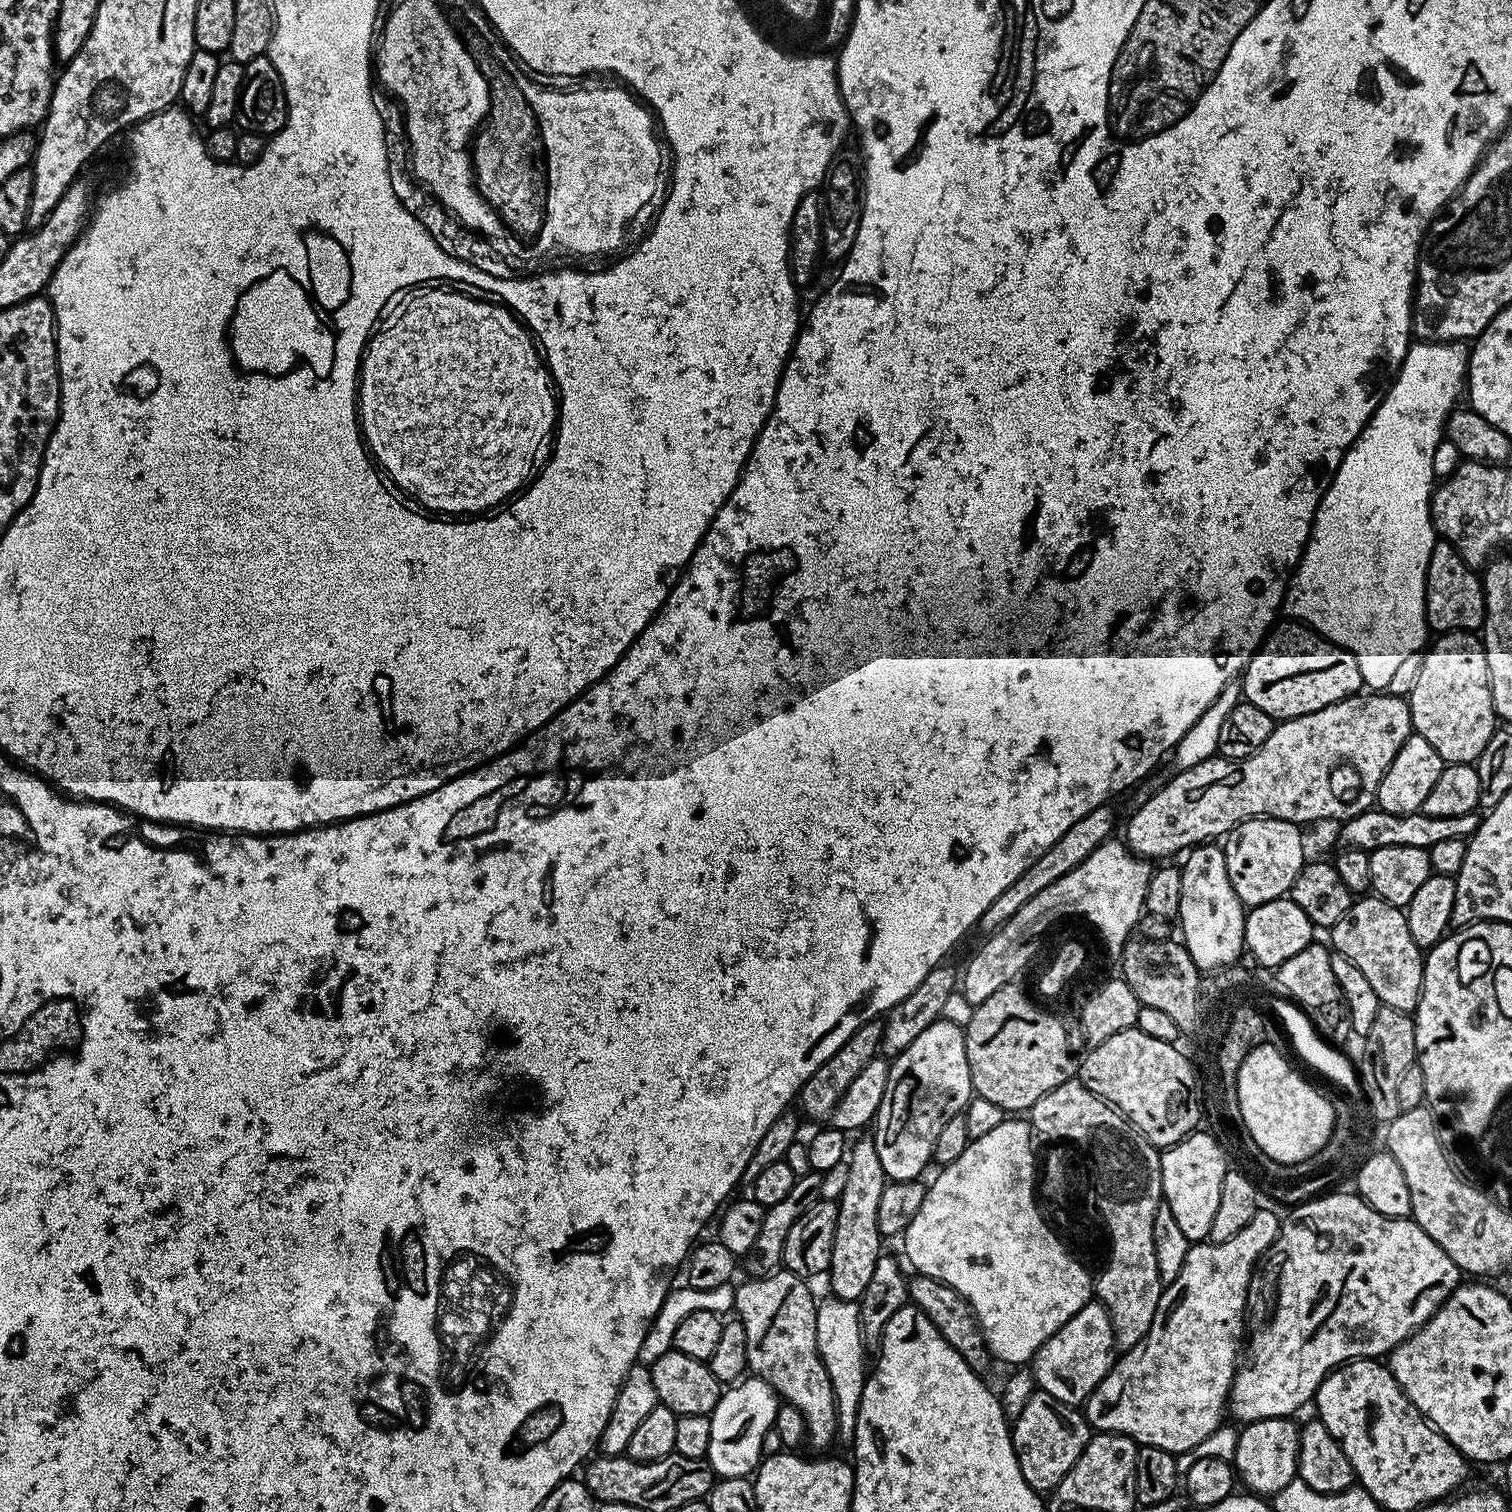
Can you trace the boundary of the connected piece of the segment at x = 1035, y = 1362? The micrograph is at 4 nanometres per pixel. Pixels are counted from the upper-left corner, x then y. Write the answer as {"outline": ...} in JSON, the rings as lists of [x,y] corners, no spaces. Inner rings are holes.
{"outline":[[[1089,1302],[1037,1350],[1030,1361],[1030,1371],[1036,1377],[1039,1391],[1054,1394],[1058,1402],[1080,1406],[1100,1385],[1102,1378],[1106,1378],[1117,1356],[1118,1345],[1110,1314],[1103,1304]]]}

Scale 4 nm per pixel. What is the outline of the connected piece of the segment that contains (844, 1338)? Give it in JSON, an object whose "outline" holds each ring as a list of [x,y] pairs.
{"outline":[[[821,1299],[816,1305],[816,1337],[818,1338],[820,1356],[824,1359],[824,1365],[832,1379],[832,1389],[836,1395],[836,1430],[839,1439],[851,1441],[856,1434],[858,1406],[862,1402],[862,1390],[866,1379],[866,1371],[864,1372],[864,1343],[866,1343],[866,1337],[863,1328],[860,1327],[860,1305],[857,1301],[827,1299]]]}

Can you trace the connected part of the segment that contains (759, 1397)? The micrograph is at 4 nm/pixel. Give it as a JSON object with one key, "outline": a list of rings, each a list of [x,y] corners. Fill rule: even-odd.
{"outline":[[[748,1379],[733,1383],[711,1412],[710,1450],[706,1459],[713,1473],[720,1478],[751,1477],[755,1473],[763,1457],[762,1438],[775,1425],[776,1411],[782,1403],[768,1381]]]}

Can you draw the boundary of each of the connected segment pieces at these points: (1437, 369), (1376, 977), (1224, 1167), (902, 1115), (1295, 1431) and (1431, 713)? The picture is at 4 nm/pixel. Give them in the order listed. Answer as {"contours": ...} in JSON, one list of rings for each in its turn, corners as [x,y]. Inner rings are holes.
{"contours":[[[[1441,340],[1439,342],[1416,342],[1411,345],[1402,362],[1400,372],[1394,377],[1391,386],[1380,399],[1380,405],[1368,420],[1368,425],[1360,431],[1360,436],[1352,443],[1348,453],[1342,458],[1334,478],[1328,484],[1328,489],[1320,499],[1316,517],[1312,523],[1312,534],[1308,543],[1302,549],[1300,563],[1292,573],[1291,581],[1286,593],[1286,612],[1293,621],[1303,622],[1320,633],[1324,639],[1340,648],[1345,648],[1358,662],[1358,670],[1362,670],[1364,688],[1368,690],[1387,689],[1390,678],[1398,671],[1398,665],[1410,653],[1423,649],[1426,621],[1424,619],[1424,579],[1430,562],[1430,554],[1438,539],[1436,530],[1432,526],[1432,494],[1434,491],[1434,450],[1446,432],[1448,416],[1457,407],[1456,399],[1462,396],[1462,389],[1466,384],[1468,371],[1469,349],[1459,340]]],[[[1375,894],[1365,895],[1357,899],[1348,913],[1335,924],[1330,936],[1331,947],[1350,958],[1350,962],[1362,970],[1383,1007],[1415,1013],[1424,985],[1425,953],[1414,942],[1407,915],[1401,909]]],[[[1204,1131],[1191,1132],[1184,1140],[1160,1152],[1163,1203],[1170,1206],[1170,1214],[1174,1214],[1182,1234],[1186,1234],[1190,1242],[1209,1239],[1222,1197],[1223,1176],[1230,1169],[1230,1164],[1224,1161],[1223,1146]]],[[[943,1018],[935,1020],[930,1026],[926,1026],[926,1030],[922,1030],[922,1034],[918,1034],[918,1038],[914,1038],[914,1042],[910,1042],[910,1046],[906,1046],[906,1050],[902,1050],[900,1056],[891,1061],[888,1069],[886,1094],[874,1121],[878,1162],[882,1162],[885,1177],[889,1181],[923,1177],[924,1167],[932,1160],[932,1151],[942,1126],[946,1126],[950,1118],[961,1115],[973,1095],[970,1062],[966,1058],[964,1045],[964,1029]]],[[[1279,1416],[1278,1418],[1266,1418],[1265,1420],[1253,1420],[1245,1423],[1239,1429],[1237,1438],[1236,1456],[1234,1467],[1236,1475],[1241,1485],[1245,1484],[1249,1493],[1261,1498],[1272,1498],[1276,1492],[1282,1490],[1284,1486],[1298,1476],[1296,1463],[1300,1457],[1300,1428],[1295,1419]]],[[[1445,632],[1436,648],[1424,652],[1422,671],[1406,698],[1410,706],[1412,730],[1426,738],[1449,764],[1475,764],[1486,742],[1498,730],[1498,717],[1490,698],[1490,682],[1484,642],[1472,632]]]]}

